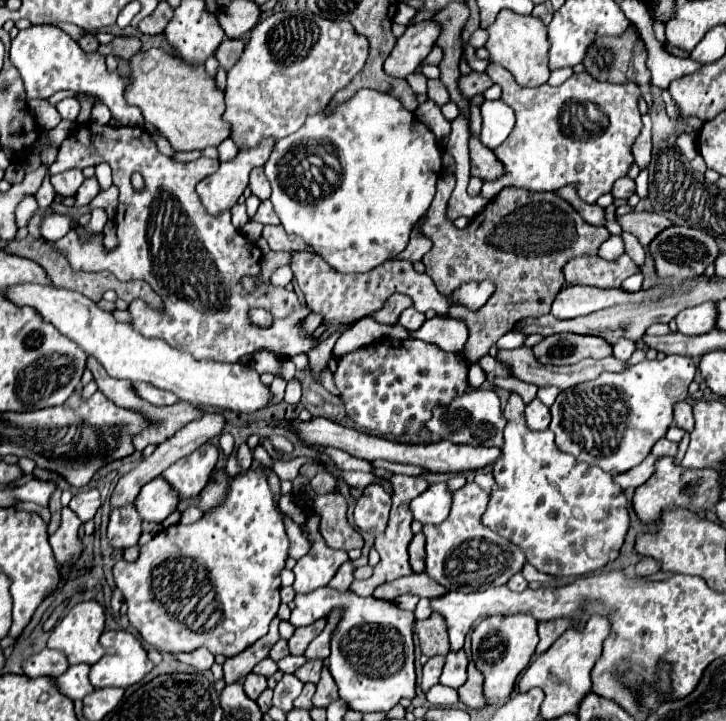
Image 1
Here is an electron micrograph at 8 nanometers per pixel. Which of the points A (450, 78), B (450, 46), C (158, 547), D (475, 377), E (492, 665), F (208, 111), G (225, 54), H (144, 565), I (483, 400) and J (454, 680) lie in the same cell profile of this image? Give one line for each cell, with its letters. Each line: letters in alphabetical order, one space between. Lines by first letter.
A B
C H
D
E
F
G
I
J

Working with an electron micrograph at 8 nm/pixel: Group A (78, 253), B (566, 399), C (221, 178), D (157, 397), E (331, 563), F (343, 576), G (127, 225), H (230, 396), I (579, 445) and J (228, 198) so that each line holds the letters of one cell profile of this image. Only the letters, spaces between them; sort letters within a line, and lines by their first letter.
A G
B I
C J
D
E
F
H

